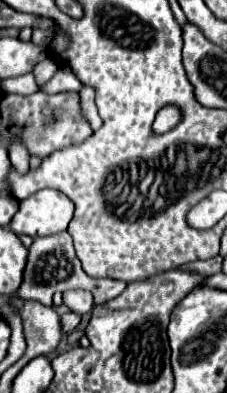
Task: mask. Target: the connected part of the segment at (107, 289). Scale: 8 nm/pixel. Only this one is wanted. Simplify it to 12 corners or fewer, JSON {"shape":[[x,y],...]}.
{"shape":[[68,231],[34,239],[16,297],[52,305],[84,289],[106,303],[126,283],[84,273]]}

